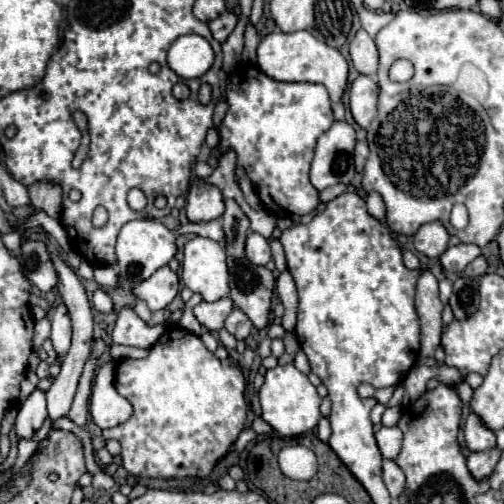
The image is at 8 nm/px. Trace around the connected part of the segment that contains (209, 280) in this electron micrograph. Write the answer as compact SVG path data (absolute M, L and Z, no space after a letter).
M196 236L184 246L182 282L206 302L216 302L230 296L228 266L224 248L210 240Z

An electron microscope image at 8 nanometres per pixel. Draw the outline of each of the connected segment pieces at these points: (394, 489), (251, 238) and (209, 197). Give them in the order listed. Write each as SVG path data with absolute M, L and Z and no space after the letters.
M384 460L384 484L394 500L404 490L404 472L398 468L398 464L394 460Z
M250 232L246 238L246 258L256 266L266 266L272 260L268 240L256 232Z
M194 178L186 196L186 216L190 222L210 222L224 212L224 200L218 186Z

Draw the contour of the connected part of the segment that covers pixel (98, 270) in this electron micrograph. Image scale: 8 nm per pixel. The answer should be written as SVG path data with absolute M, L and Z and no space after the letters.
M96 266L94 268L94 280L104 288L114 288L120 284L114 266Z

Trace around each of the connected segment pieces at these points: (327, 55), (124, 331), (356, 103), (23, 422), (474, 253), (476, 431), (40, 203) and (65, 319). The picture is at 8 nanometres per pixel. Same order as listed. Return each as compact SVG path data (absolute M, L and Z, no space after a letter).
M300 30L292 34L272 32L258 44L258 68L278 82L318 82L330 92L332 102L340 102L348 84L348 62L346 58L328 44L316 40L310 32Z
M124 308L118 314L116 326L112 330L112 342L122 346L152 348L158 338L148 338L148 324L142 322L132 308Z
M358 76L350 86L350 112L358 126L368 128L376 116L378 84L368 76Z
M34 390L28 400L20 406L20 412L16 416L14 422L14 430L16 430L16 438L32 438L34 432L38 432L38 428L44 424L46 420L46 394L42 394L40 390Z
M458 244L458 246L450 246L442 256L440 256L440 264L446 272L452 274L462 274L464 268L480 256L480 248L474 244Z
M470 414L464 426L464 438L470 452L484 452L496 446L496 434L488 430L476 414Z
M34 184L30 186L30 204L36 210L44 210L52 218L60 218L62 212L62 190L56 184Z
M64 304L56 306L56 310L52 312L52 346L58 354L58 360L62 362L62 358L66 356L68 348L70 348L70 338L72 338L72 326L70 326L70 316L68 316L68 308Z

